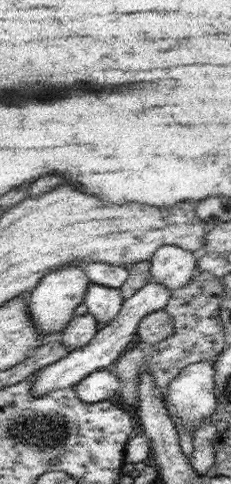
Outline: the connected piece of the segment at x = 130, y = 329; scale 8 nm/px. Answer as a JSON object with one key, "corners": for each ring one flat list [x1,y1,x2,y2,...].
{"corners":[[152,278,137,290,129,299,126,299,119,313,105,327,99,329,95,338,83,347,71,350,63,359,47,365,33,376,32,394,43,395,54,389,68,388,77,385,89,373,102,370,111,365,113,361,129,347,129,342,135,337,141,320,154,311,164,309,169,301,171,291,162,283,153,281]]}

